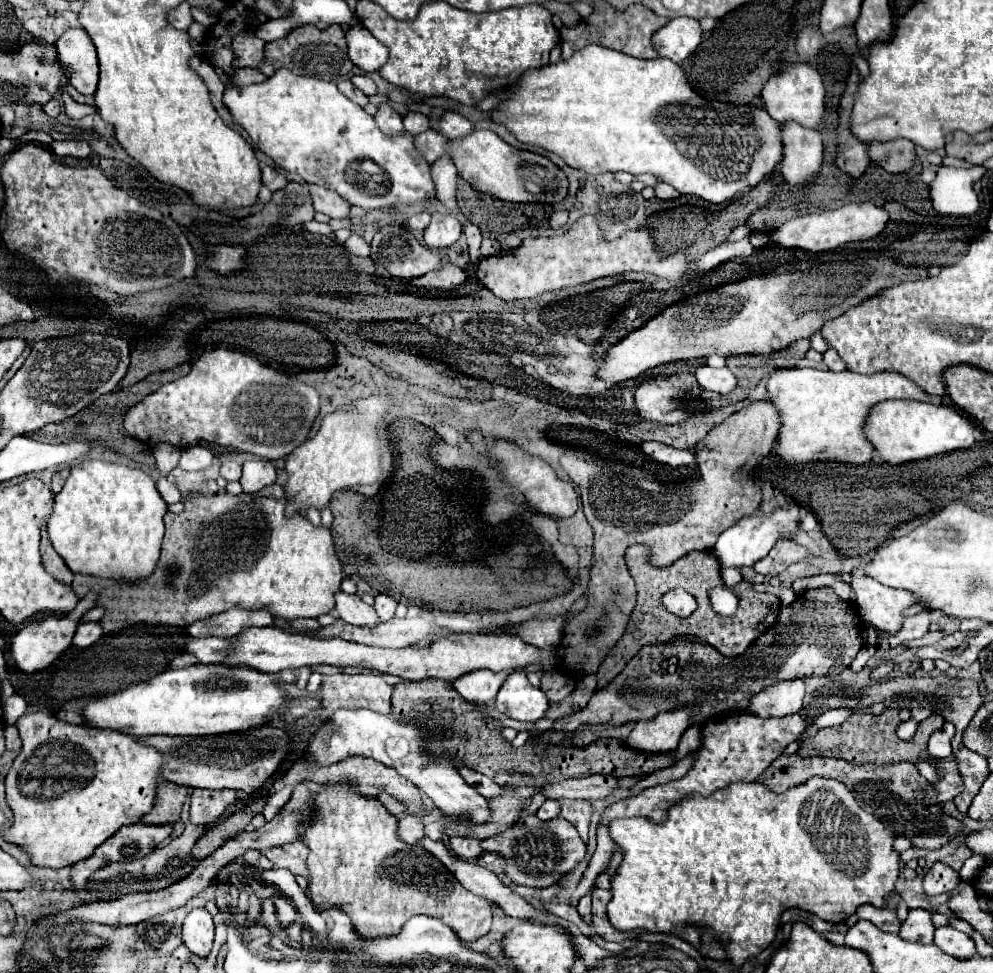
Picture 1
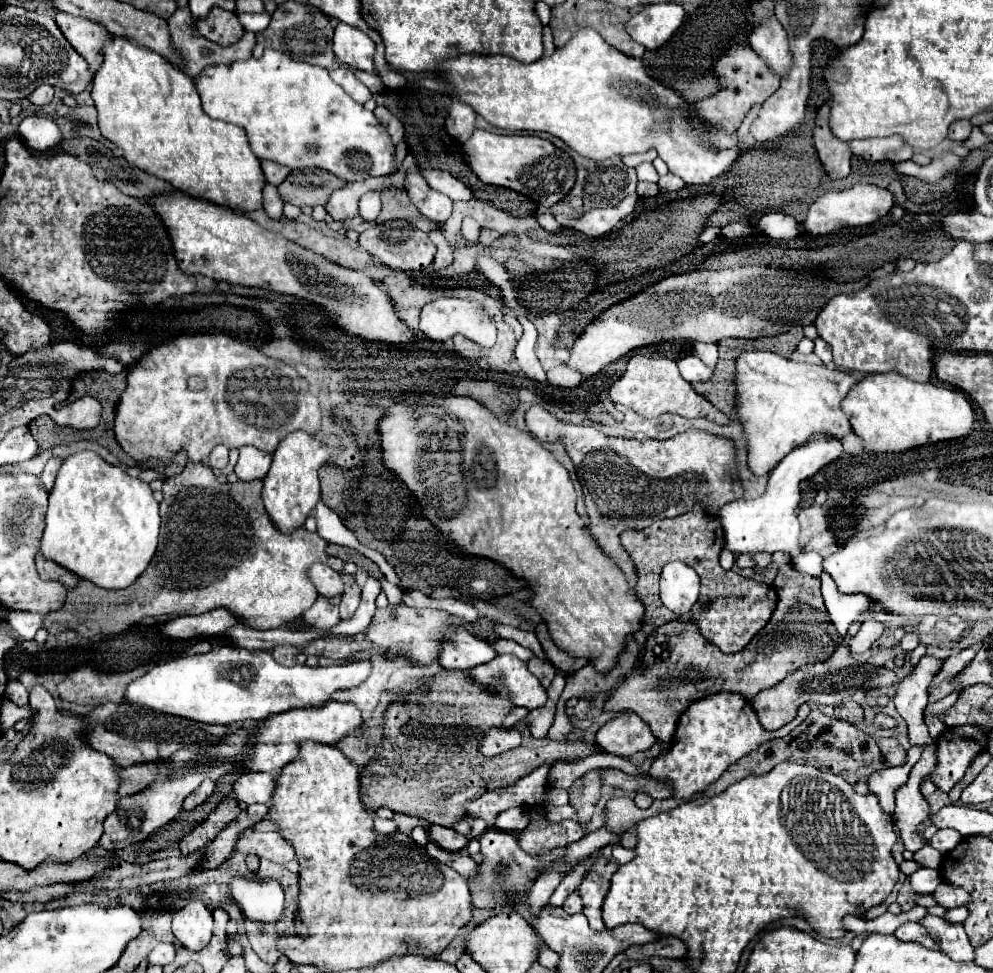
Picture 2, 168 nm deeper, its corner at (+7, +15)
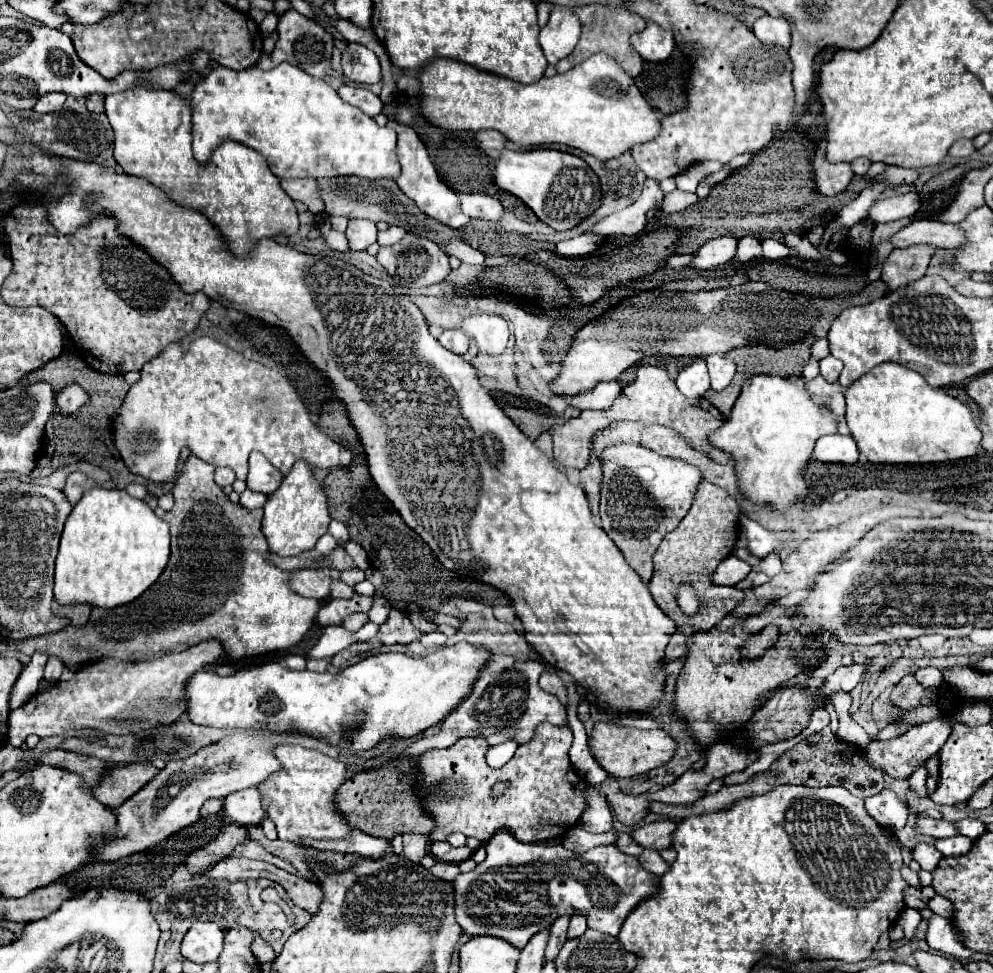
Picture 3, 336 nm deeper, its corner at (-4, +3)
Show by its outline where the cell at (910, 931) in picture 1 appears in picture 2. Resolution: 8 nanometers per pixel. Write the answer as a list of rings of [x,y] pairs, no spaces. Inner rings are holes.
[[[911,921],[903,923],[903,925],[895,931],[895,937],[901,939],[901,941],[921,941],[921,945],[933,947],[933,949],[939,947],[939,945],[929,937],[927,929],[925,929],[921,923],[911,923]]]

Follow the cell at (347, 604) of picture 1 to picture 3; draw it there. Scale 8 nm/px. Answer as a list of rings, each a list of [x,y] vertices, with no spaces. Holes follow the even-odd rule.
[[[298,569],[290,573],[288,585],[302,597],[314,597],[318,601],[330,597],[330,575],[328,569]]]

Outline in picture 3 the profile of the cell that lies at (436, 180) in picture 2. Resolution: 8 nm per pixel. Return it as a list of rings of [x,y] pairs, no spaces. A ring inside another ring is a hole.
[[[460,193],[462,211],[472,219],[486,219],[486,221],[498,221],[504,215],[504,207],[498,199],[490,195],[480,193]]]

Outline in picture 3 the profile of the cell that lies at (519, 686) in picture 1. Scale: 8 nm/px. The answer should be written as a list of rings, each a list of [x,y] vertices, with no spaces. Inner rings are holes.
[[[528,661],[528,663],[514,663],[514,667],[504,669],[500,673],[484,671],[478,679],[472,695],[462,701],[460,709],[452,713],[440,727],[440,731],[432,737],[420,737],[410,743],[398,761],[408,761],[410,757],[418,757],[420,753],[436,747],[448,747],[460,737],[484,737],[494,745],[502,739],[514,739],[518,745],[528,743],[534,737],[534,731],[540,723],[548,721],[552,725],[568,725],[566,707],[558,701],[558,697],[546,693],[538,685],[538,677],[544,671],[544,663]]]

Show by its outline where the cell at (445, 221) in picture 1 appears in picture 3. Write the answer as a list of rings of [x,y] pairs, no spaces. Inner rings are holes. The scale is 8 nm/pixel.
[[[388,121],[388,127],[392,127],[398,135],[396,159],[400,165],[400,175],[396,177],[396,183],[398,183],[400,191],[404,195],[408,195],[410,199],[414,199],[414,203],[420,207],[420,211],[426,213],[428,217],[442,221],[448,227],[464,227],[470,221],[470,217],[462,213],[458,195],[440,181],[440,177],[438,177],[438,173],[428,157],[428,151],[424,147],[424,143],[420,141],[420,137],[416,135],[416,131],[412,127],[408,127],[404,123],[396,123],[396,121]]]

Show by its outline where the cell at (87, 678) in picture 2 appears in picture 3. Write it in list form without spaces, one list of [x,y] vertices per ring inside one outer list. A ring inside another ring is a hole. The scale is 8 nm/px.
[[[218,641],[198,643],[182,653],[168,653],[154,661],[124,663],[116,659],[104,659],[92,667],[86,667],[70,681],[52,685],[52,691],[36,693],[22,709],[10,713],[8,719],[8,743],[22,747],[28,735],[52,737],[64,731],[94,729],[106,735],[138,733],[140,727],[170,725],[186,709],[186,681],[202,667],[216,665],[222,657],[222,645]]]

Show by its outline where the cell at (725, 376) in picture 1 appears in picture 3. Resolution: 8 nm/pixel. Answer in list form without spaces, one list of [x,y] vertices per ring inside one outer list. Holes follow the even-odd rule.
[[[706,357],[694,359],[694,363],[680,371],[680,375],[676,377],[676,385],[684,397],[704,397],[710,389]]]

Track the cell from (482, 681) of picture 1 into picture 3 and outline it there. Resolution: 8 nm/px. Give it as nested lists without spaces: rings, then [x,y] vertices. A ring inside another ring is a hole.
[[[431,632],[422,636],[419,642],[426,647],[439,647],[445,644],[444,634],[439,632]]]

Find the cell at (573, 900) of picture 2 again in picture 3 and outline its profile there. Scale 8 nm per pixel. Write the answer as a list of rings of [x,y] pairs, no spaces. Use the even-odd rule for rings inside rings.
[[[572,915],[566,937],[568,937],[568,939],[574,939],[574,937],[580,937],[584,931],[586,931],[586,919],[584,919],[582,915]]]

